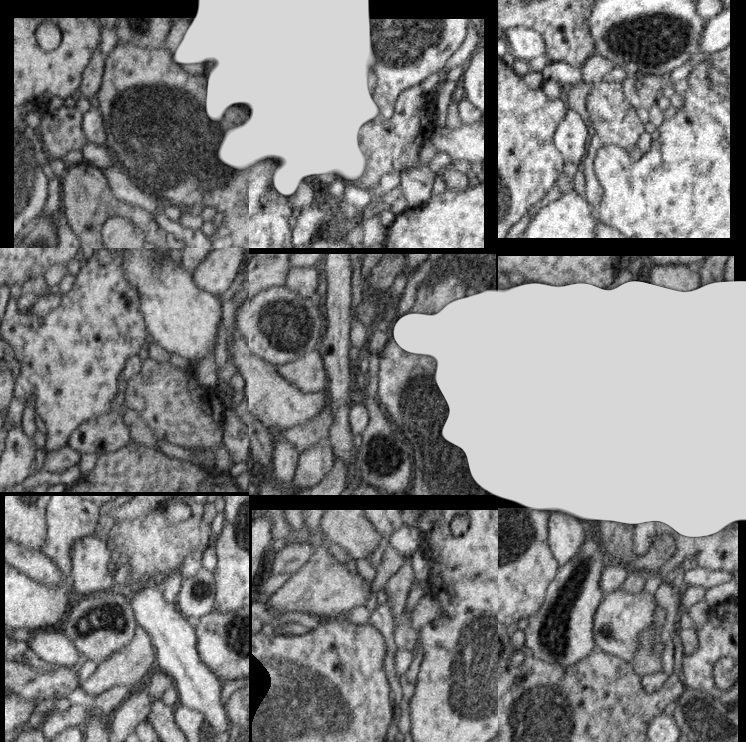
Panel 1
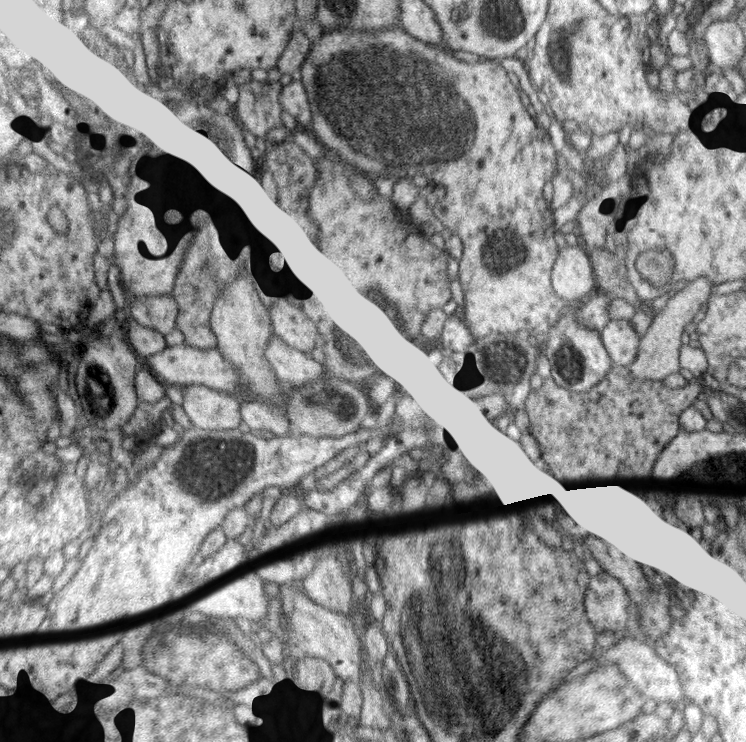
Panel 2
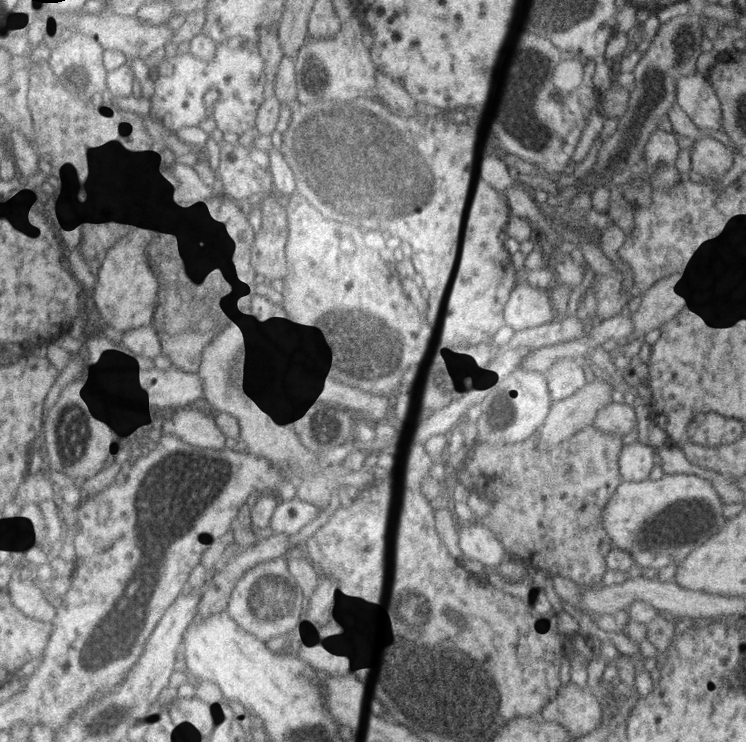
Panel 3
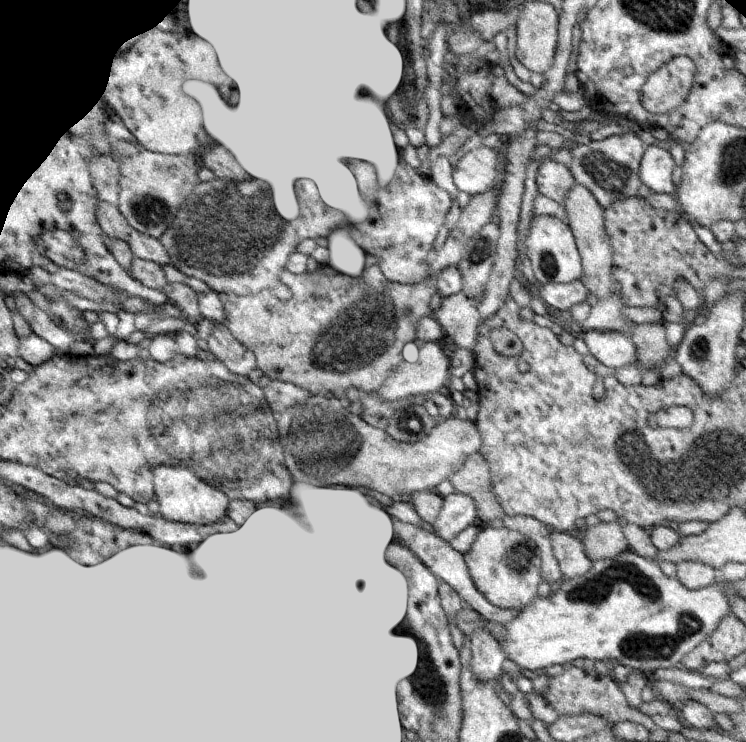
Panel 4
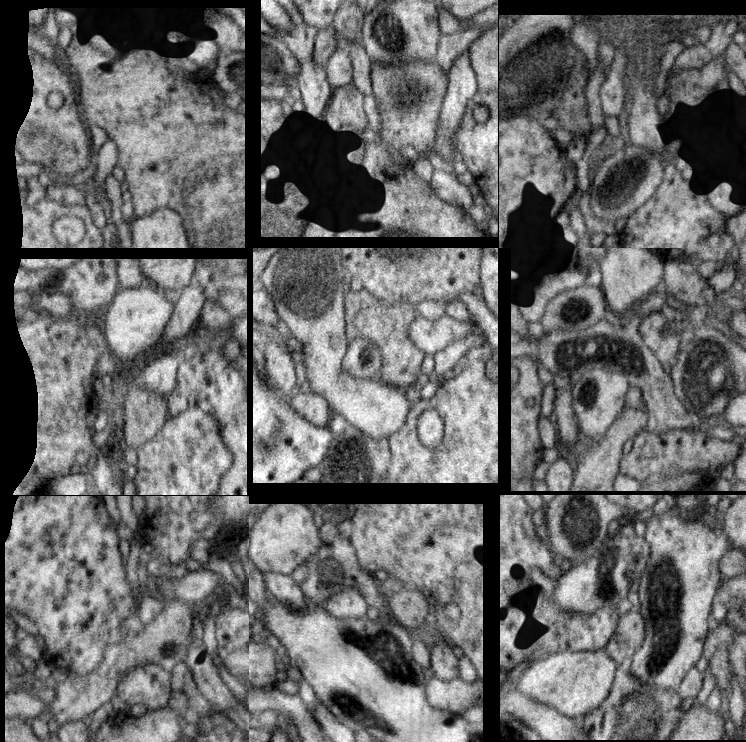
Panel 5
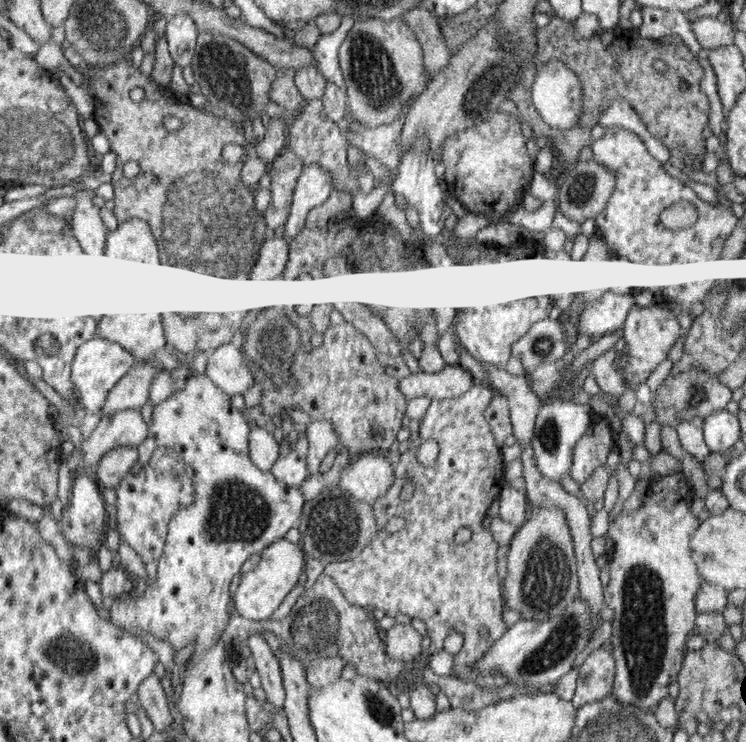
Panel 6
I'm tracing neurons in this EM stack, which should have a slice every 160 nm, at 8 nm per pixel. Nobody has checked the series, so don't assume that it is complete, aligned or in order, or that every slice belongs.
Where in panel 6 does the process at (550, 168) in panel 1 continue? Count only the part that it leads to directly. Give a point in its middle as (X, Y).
(417, 572)

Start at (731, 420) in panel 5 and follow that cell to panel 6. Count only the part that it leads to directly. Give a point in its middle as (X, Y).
(721, 430)

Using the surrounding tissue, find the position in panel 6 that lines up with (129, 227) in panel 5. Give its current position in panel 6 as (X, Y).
(105, 223)

